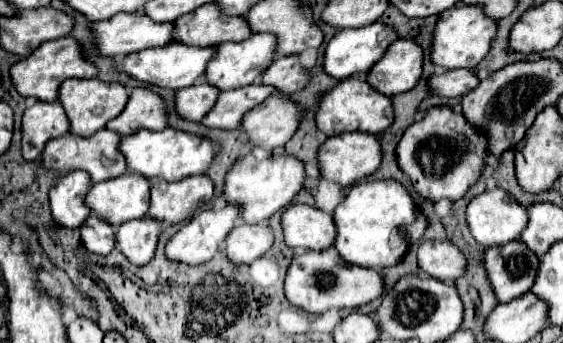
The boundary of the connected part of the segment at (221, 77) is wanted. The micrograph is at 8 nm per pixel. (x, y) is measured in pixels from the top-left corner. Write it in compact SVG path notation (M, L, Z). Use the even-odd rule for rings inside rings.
M254 34L252 38L246 38L244 42L236 42L236 44L226 42L224 46L218 46L214 58L206 66L204 78L210 86L218 88L220 92L242 88L242 86L258 82L260 74L272 64L274 58L276 54L272 54L272 38L268 38L268 34Z

